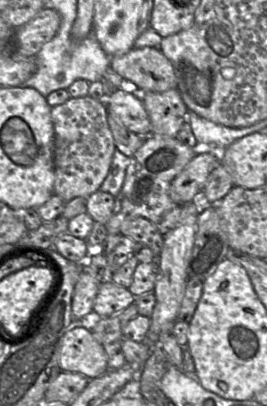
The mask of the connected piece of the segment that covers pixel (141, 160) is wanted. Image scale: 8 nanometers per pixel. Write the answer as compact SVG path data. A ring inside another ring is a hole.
M159 134L139 136L144 137L144 142L130 158L122 188L115 197L114 209L105 224L108 235L120 234L123 222L137 217L151 221L162 235L180 223L182 208L170 198L169 188L174 178L196 154L192 148L182 144L176 137Z

